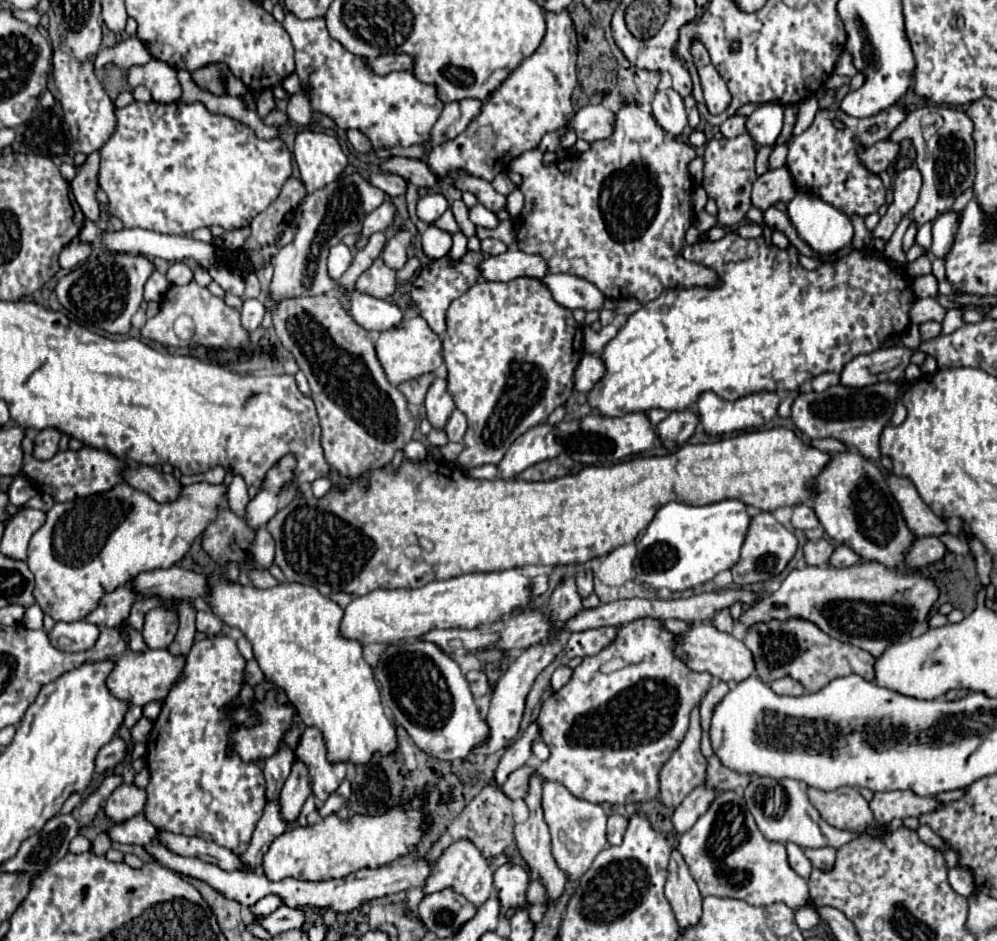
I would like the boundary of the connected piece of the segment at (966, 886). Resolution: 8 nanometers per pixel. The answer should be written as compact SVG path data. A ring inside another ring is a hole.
M955 867L949 871L949 883L951 887L963 895L963 897L969 897L973 891L975 891L975 883L973 883L973 875L965 869L965 867Z

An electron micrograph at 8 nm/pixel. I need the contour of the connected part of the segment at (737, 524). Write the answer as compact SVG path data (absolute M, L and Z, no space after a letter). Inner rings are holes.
M735 499L703 507L693 507L677 501L663 505L645 529L645 535L637 541L635 581L651 585L655 591L685 591L711 581L717 573L737 565L749 521L751 515L747 505Z

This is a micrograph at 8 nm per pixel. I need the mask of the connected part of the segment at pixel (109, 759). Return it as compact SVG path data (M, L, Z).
M115 735L111 743L107 743L99 753L97 753L97 759L95 759L95 765L97 765L97 773L105 775L107 771L115 769L117 765L121 765L127 757L127 743Z

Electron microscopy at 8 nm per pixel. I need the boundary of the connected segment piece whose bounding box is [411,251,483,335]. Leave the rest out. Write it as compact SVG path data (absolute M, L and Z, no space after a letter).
M467 251L467 255L457 263L457 265L449 265L449 259L443 257L443 259L435 259L429 263L429 269L427 271L421 271L419 277L413 281L411 285L411 299L417 303L417 313L429 323L429 327L437 333L437 335L443 335L445 333L445 313L449 309L449 305L461 297L471 285L477 283L477 277L479 277L479 269L477 269L477 263L481 261L483 257L479 253L473 253L473 251Z

